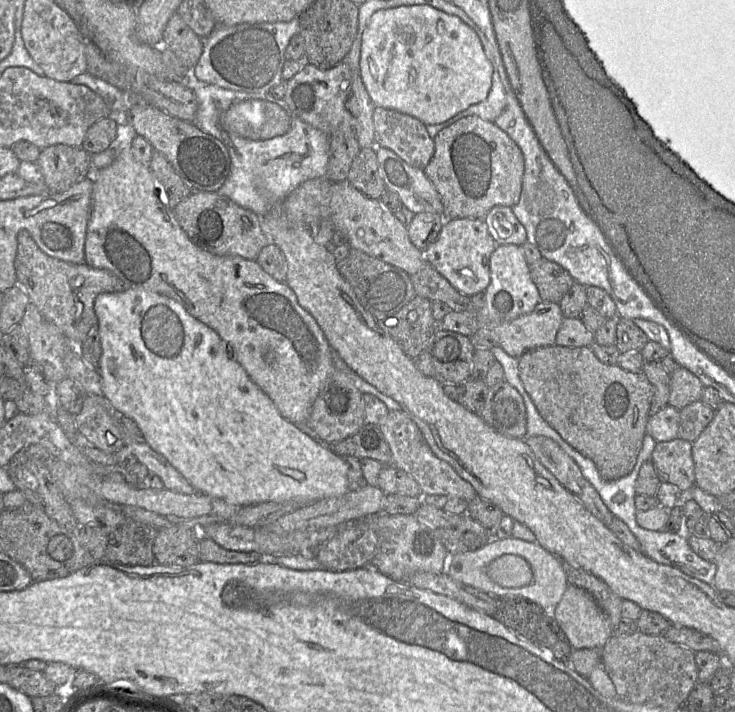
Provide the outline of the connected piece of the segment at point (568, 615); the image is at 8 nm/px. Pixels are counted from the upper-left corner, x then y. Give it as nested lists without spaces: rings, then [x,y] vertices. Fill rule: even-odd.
[[[568,586],[555,609],[555,619],[573,649],[602,649],[614,634],[593,597],[575,586]]]

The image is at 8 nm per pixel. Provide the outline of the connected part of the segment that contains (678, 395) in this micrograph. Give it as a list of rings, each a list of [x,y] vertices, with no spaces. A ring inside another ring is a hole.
[[[678,367],[670,374],[668,405],[678,410],[701,399],[704,385],[689,370]]]

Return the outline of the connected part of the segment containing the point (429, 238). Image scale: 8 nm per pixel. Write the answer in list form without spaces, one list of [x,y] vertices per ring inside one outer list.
[[[421,212],[416,214],[407,227],[411,243],[421,252],[433,243],[443,226],[445,219],[442,215]]]

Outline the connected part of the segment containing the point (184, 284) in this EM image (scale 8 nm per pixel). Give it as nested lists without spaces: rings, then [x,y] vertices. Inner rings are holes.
[[[130,141],[125,146],[120,146],[118,155],[110,166],[93,172],[92,179],[91,213],[84,245],[85,263],[93,268],[106,269],[113,272],[124,283],[126,288],[142,289],[178,301],[189,314],[212,328],[221,339],[231,345],[234,351],[234,360],[244,368],[249,378],[270,398],[286,420],[293,424],[307,422],[315,399],[334,373],[335,367],[332,361],[331,347],[323,331],[313,316],[298,303],[294,291],[286,283],[278,282],[271,277],[255,260],[248,260],[240,256],[217,256],[190,241],[174,217],[172,209],[168,206],[165,189],[156,182],[148,165],[136,161],[133,157]]]

